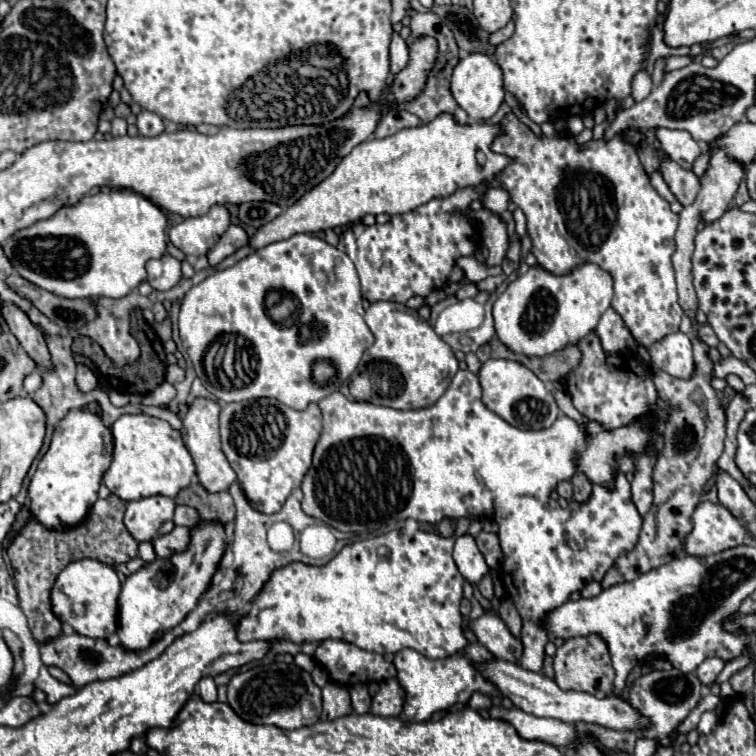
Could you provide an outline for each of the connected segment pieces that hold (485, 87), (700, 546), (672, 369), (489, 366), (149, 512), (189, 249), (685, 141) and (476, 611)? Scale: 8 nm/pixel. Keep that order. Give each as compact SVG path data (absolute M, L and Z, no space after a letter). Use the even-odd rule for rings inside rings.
M468 54L464 56L454 72L452 72L452 84L450 84L452 96L458 102L460 108L466 110L466 114L470 116L470 120L478 122L478 120L488 120L492 118L502 100L504 100L504 88L502 88L502 72L500 66L490 58L490 56L480 56L480 54Z
M700 502L692 520L694 530L684 542L684 552L690 556L716 554L742 546L746 540L744 524L720 504Z
M676 332L666 336L662 342L656 342L648 348L652 362L658 370L668 372L674 378L690 378L694 372L692 342L686 334Z
M488 360L480 368L480 384L484 390L484 404L502 416L508 424L522 428L522 430L542 430L556 422L558 406L554 402L552 392L542 384L542 380L532 374L526 366L514 360Z
M150 496L144 500L128 502L124 524L136 542L152 542L160 526L174 516L174 500L166 496Z
M216 206L208 210L204 216L186 218L178 226L172 226L168 236L176 248L180 248L186 256L206 256L220 236L230 226L230 214L226 206Z
M658 128L656 136L666 150L666 154L676 160L682 168L692 170L694 162L702 156L700 144L684 130L668 130L668 128Z
M464 582L463 595L470 600L472 606L470 614L464 616L464 622L462 622L464 634L468 636L468 640L472 640L472 648L468 648L468 652L464 656L430 660L412 648L404 648L404 650L394 654L394 666L398 670L398 680L400 680L402 688L406 690L406 704L404 704L404 710L400 714L402 720L426 720L434 712L446 710L452 704L458 704L458 702L468 704L468 698L472 696L472 692L482 692L486 696L498 696L496 688L492 688L492 684L488 684L488 680L484 680L480 676L480 672L476 672L476 668L472 668L472 664L476 660L488 660L488 656L492 656L484 646L478 644L476 636L472 636L472 632L468 630L468 620L484 614L482 606L473 596L473 588L474 586L470 582Z

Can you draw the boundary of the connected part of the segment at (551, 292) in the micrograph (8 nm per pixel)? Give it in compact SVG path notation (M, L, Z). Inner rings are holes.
M582 264L568 276L554 276L540 266L534 266L510 282L494 302L494 330L508 350L544 358L570 344L576 346L588 336L596 328L600 316L610 308L610 300L612 278L596 268L596 264Z

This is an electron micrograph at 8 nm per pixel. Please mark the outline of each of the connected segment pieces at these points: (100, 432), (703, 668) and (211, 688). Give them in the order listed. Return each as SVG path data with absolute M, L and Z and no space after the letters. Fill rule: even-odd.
M88 410L68 412L68 416L56 424L52 444L30 480L28 508L32 518L48 530L64 530L80 524L98 500L98 488L110 460L112 434L102 420Z
M708 658L708 660L704 660L704 664L700 664L700 668L696 670L696 676L702 682L702 686L710 686L718 678L722 668L724 668L724 660Z
M210 677L202 678L198 683L197 690L202 700L208 704L212 704L212 702L216 702L216 700L218 700L216 684L214 684L214 680Z

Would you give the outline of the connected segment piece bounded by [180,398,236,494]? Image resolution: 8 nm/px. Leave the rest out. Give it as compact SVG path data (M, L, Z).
M198 398L194 400L194 404L190 406L188 414L182 420L182 440L188 448L188 452L192 454L192 460L196 464L196 476L198 482L202 484L202 488L206 492L226 492L234 482L236 482L236 472L230 468L226 456L220 450L220 432L218 432L218 412L220 412L220 404L216 400L208 400L208 398Z

